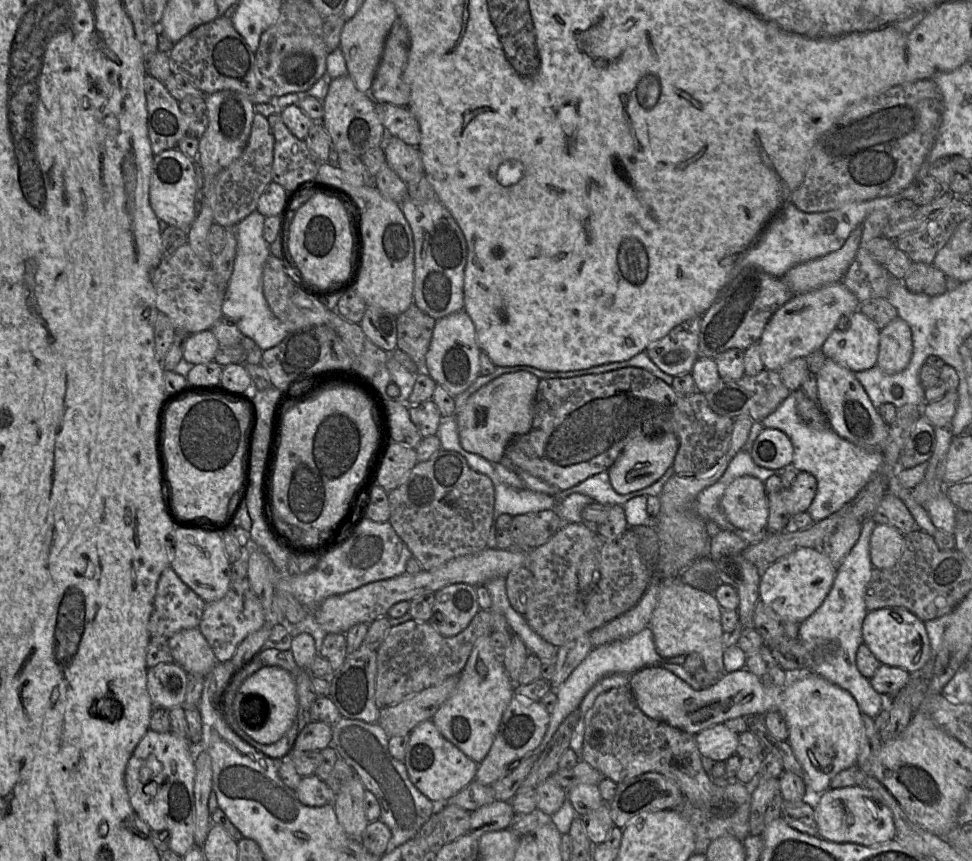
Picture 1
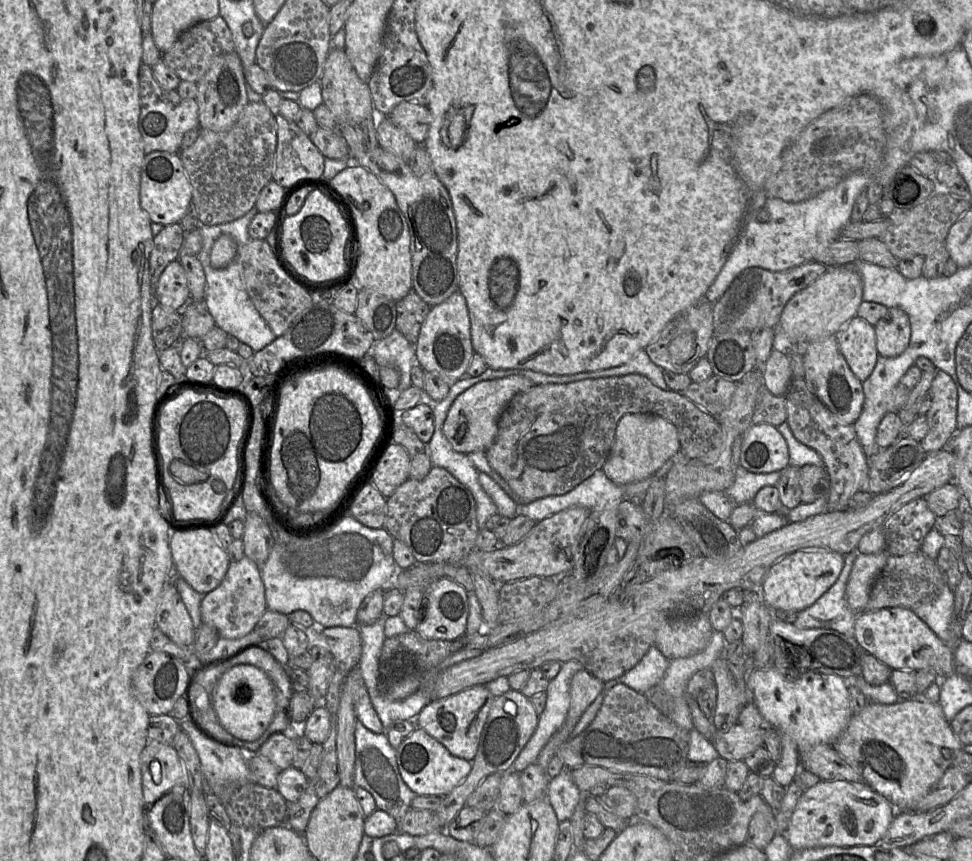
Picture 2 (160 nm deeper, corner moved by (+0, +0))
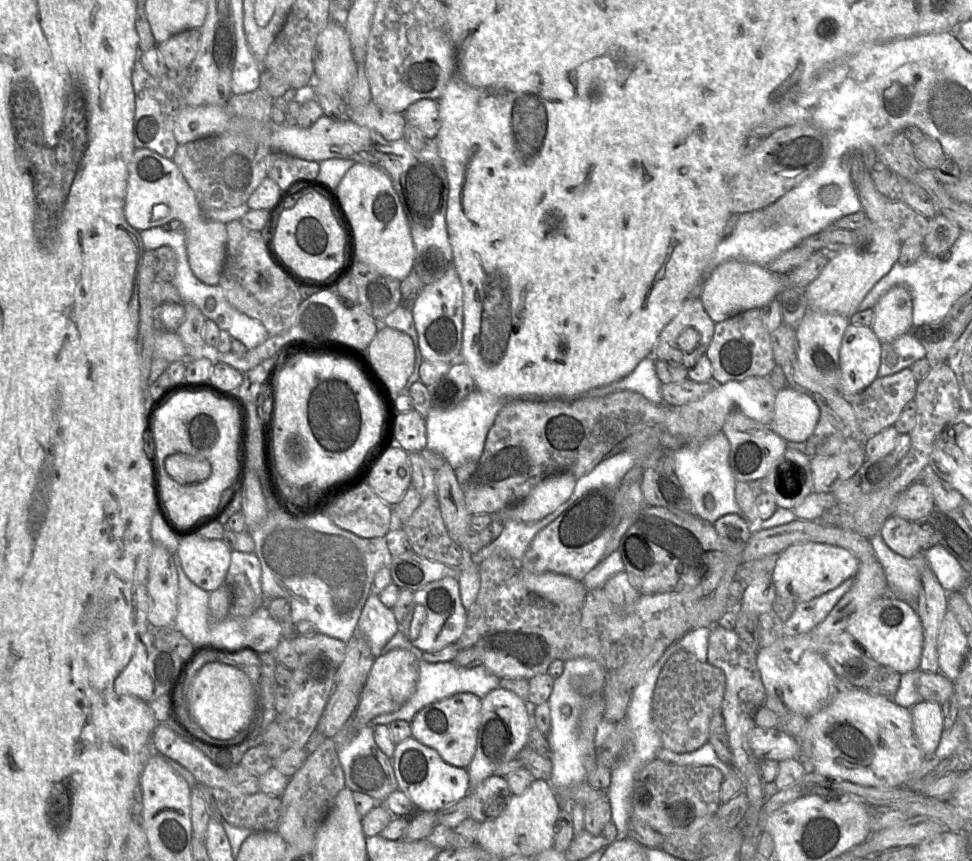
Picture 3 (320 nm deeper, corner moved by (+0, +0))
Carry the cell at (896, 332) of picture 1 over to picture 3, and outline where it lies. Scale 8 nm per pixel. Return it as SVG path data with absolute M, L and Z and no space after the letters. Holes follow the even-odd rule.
M904 285L887 291L873 307L872 330L881 342L892 341L909 331L912 325L912 296Z

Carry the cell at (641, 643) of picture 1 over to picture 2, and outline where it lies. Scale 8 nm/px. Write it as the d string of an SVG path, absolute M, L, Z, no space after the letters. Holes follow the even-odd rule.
M652 646L632 669L616 679L604 682L604 691L616 684L624 684L637 693L646 694L660 684L669 665L670 660L656 646Z

